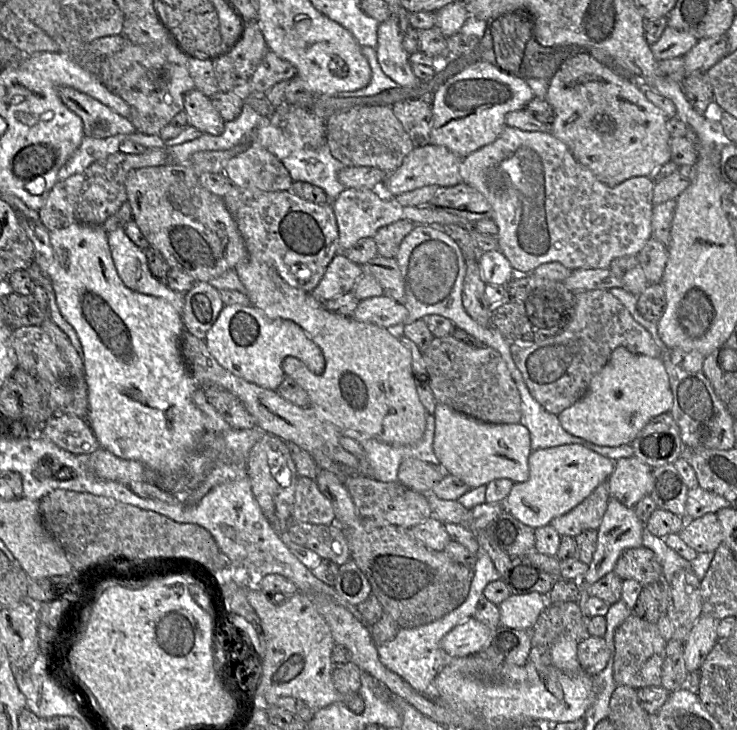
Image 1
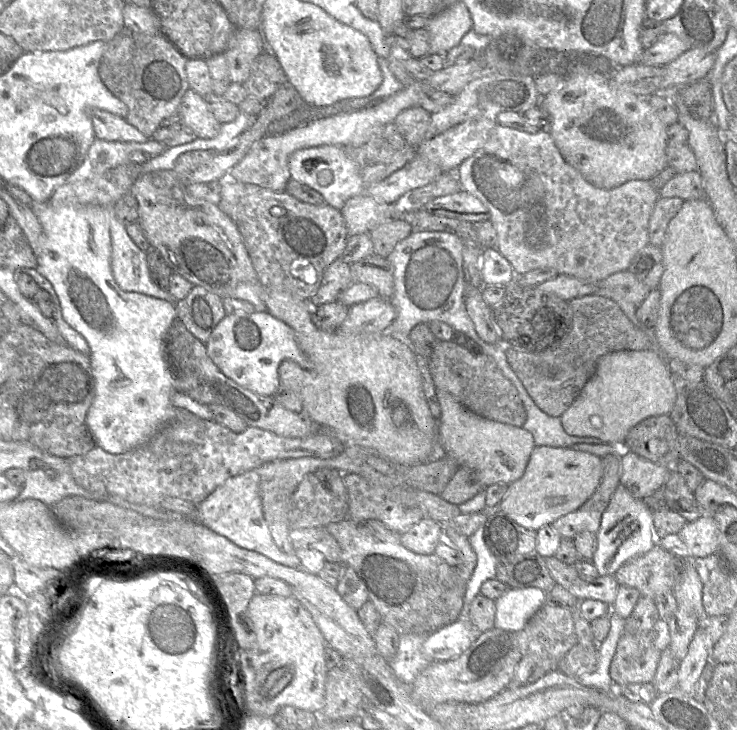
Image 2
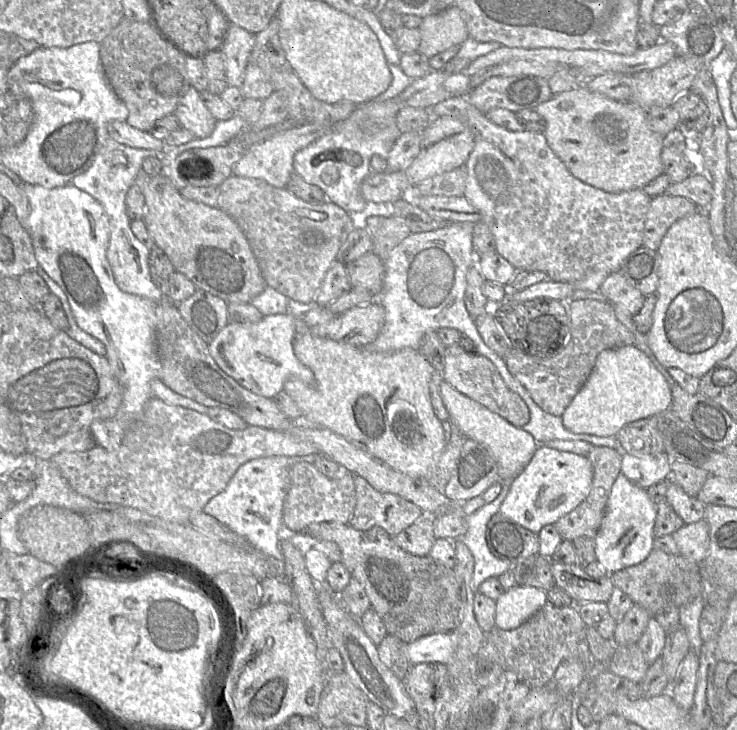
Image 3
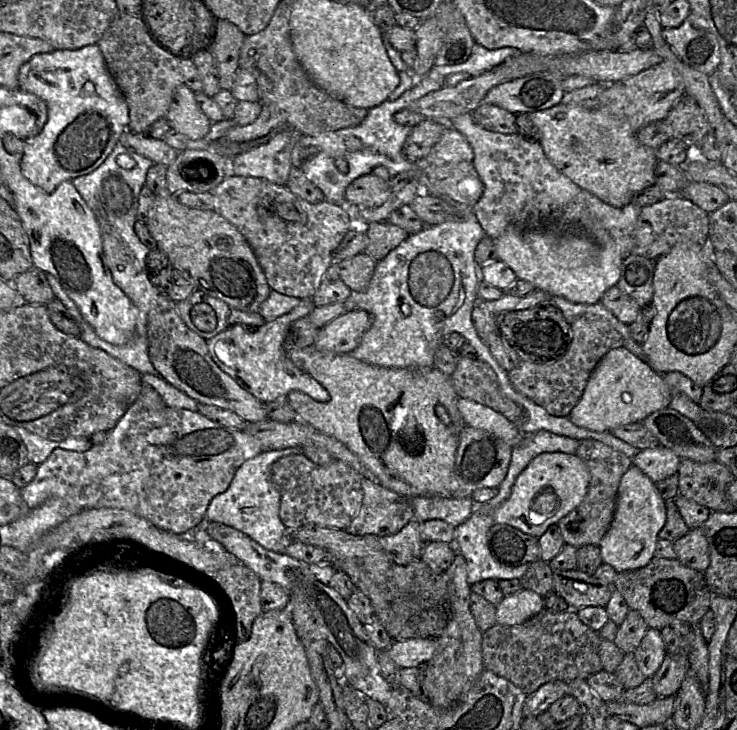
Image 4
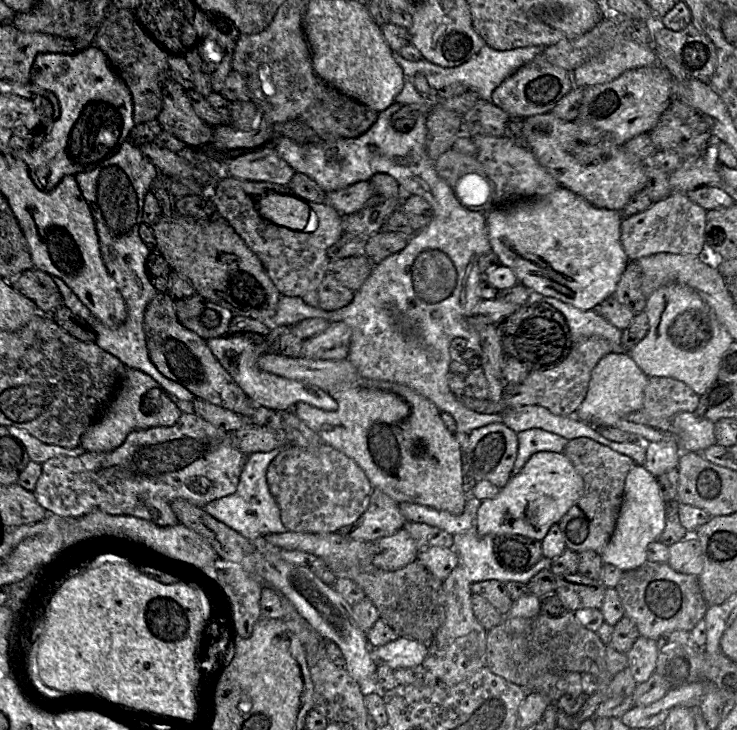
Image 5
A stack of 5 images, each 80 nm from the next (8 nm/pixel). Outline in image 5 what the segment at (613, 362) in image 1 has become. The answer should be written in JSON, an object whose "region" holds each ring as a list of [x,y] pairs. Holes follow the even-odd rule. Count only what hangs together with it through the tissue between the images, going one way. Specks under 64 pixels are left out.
{"region":[[[610,352],[594,367],[586,397],[574,416],[598,427],[613,424],[621,417],[642,409],[648,380],[649,377],[638,367],[629,352]]]}

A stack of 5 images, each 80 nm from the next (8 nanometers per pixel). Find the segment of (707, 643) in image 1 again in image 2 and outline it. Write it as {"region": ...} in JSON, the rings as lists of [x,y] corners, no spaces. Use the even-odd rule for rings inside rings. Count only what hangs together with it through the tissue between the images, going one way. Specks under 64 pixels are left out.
{"region":[[[699,627],[688,646],[685,657],[679,663],[677,687],[693,695],[696,683],[710,659],[711,650],[707,645],[706,633]]]}

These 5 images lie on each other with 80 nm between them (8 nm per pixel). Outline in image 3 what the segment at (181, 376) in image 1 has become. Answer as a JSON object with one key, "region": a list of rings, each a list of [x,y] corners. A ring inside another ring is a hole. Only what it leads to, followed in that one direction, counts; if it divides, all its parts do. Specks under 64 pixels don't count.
{"region":[[[22,182],[21,188],[30,204],[28,232],[39,267],[65,292],[77,325],[105,345],[105,356],[123,388],[123,400],[116,414],[110,419],[95,420],[89,427],[96,445],[106,450],[115,450],[120,446],[130,423],[143,412],[152,398],[151,382],[158,377],[158,356],[155,348],[156,307],[158,302],[123,292],[116,285],[111,266],[106,257],[110,239],[108,216],[103,206],[90,194],[78,189],[71,182],[53,189]]]}

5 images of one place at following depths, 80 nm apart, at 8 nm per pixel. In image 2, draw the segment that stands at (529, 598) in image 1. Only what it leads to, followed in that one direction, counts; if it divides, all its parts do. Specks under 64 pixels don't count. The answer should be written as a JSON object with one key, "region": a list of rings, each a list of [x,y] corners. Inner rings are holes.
{"region":[[[534,587],[509,588],[495,603],[495,628],[516,632],[547,603],[547,592]]]}

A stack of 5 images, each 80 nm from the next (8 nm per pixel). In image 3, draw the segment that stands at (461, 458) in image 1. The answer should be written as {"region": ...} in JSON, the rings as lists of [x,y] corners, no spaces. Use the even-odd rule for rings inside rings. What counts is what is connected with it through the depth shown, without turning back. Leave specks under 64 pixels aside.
{"region":[[[441,381],[439,384],[439,393],[448,411],[449,419],[459,429],[461,434],[465,438],[470,438],[478,442],[488,450],[496,462],[499,481],[512,481],[530,462],[537,447],[539,445],[544,445],[538,444],[534,437],[529,432],[522,429],[522,427],[515,427],[500,415],[492,412],[482,404],[460,393],[445,381]]]}

